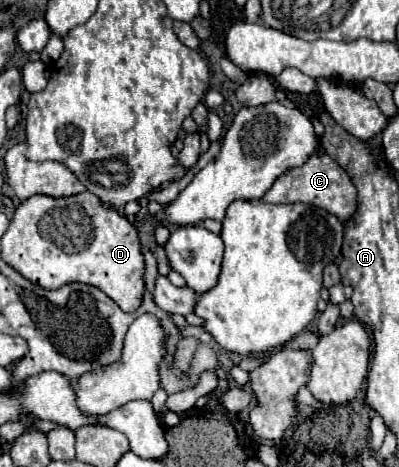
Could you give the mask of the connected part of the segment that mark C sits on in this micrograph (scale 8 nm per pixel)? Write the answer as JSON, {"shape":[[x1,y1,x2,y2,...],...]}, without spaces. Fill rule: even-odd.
{"shape":[[313,154,303,166,287,170,283,176,279,176,275,180,275,184,271,186,271,190,261,200,273,202,273,204,305,202,305,204,313,204,317,208,325,208,327,212,335,214,339,220,345,220,355,212,355,194,357,194,357,190,351,184,351,178,335,160,331,160,327,154]]}

